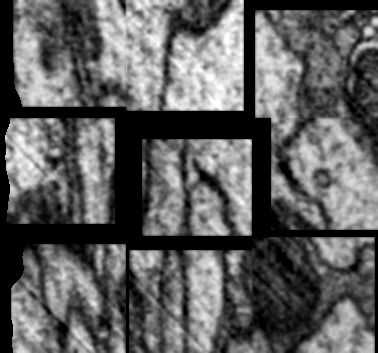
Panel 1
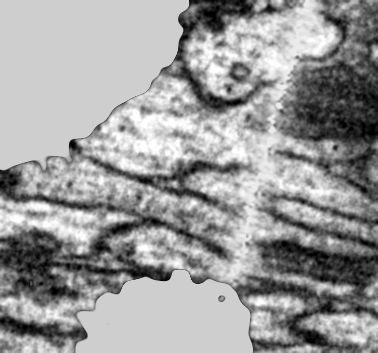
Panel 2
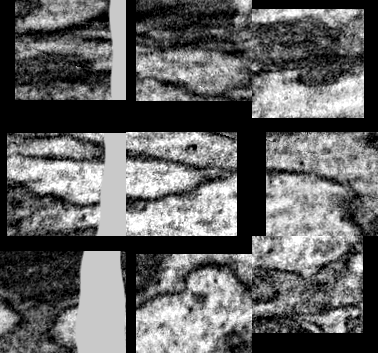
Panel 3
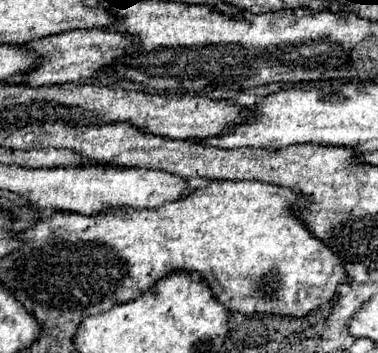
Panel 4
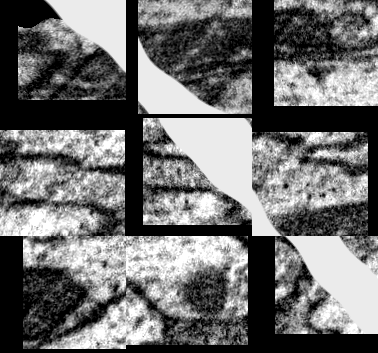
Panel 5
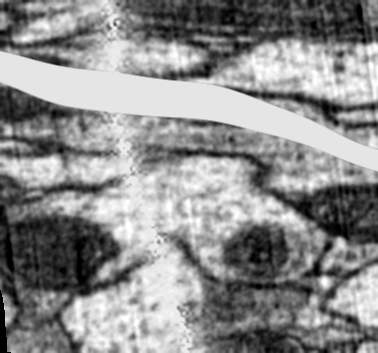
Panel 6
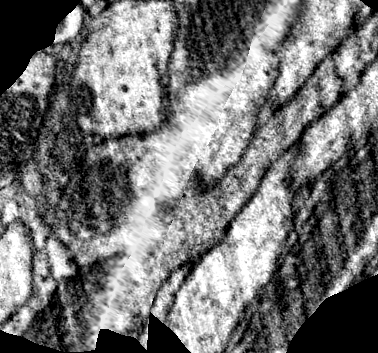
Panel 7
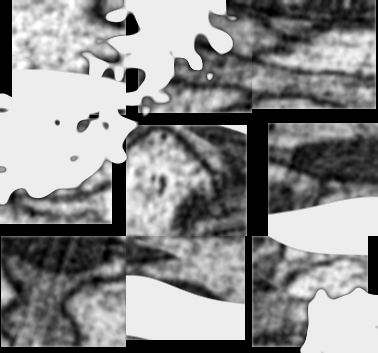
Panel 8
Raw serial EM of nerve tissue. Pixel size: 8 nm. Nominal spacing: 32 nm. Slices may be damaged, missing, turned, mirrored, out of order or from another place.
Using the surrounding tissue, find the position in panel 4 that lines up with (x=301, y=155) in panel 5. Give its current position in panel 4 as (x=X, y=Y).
(x=340, y=163)

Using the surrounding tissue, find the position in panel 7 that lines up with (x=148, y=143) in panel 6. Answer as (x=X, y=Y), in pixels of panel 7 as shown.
(x=272, y=123)

